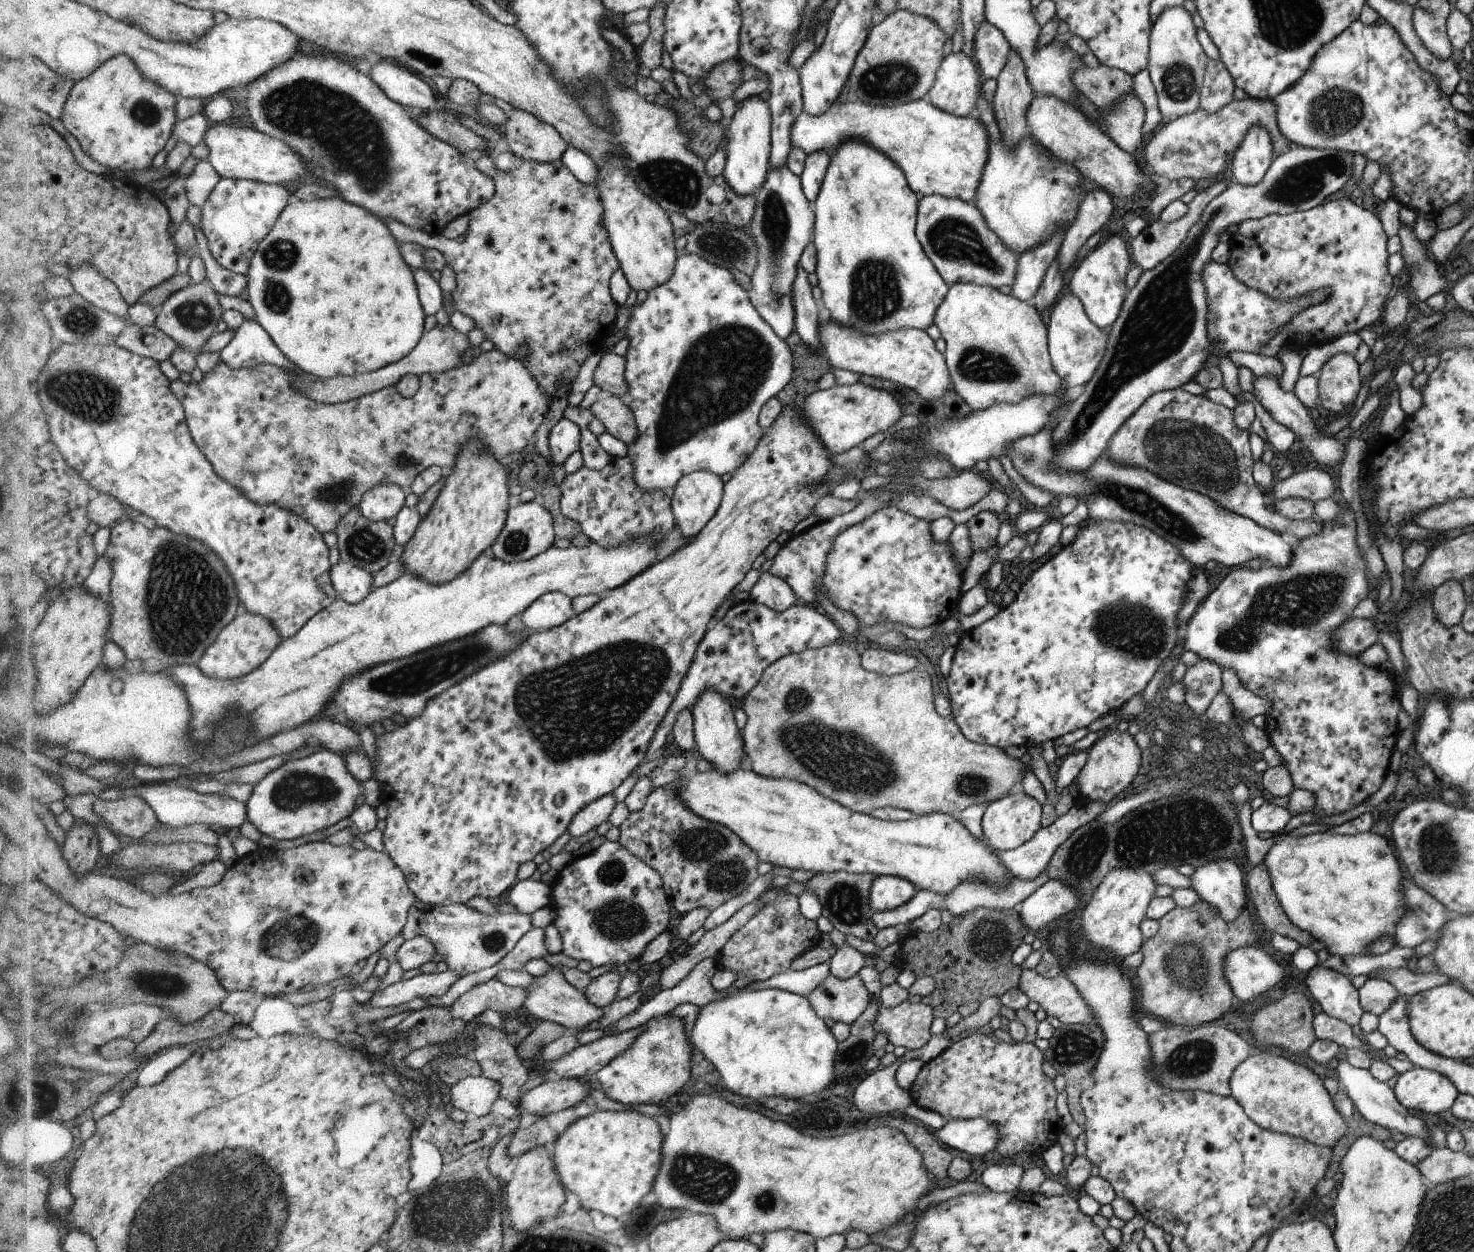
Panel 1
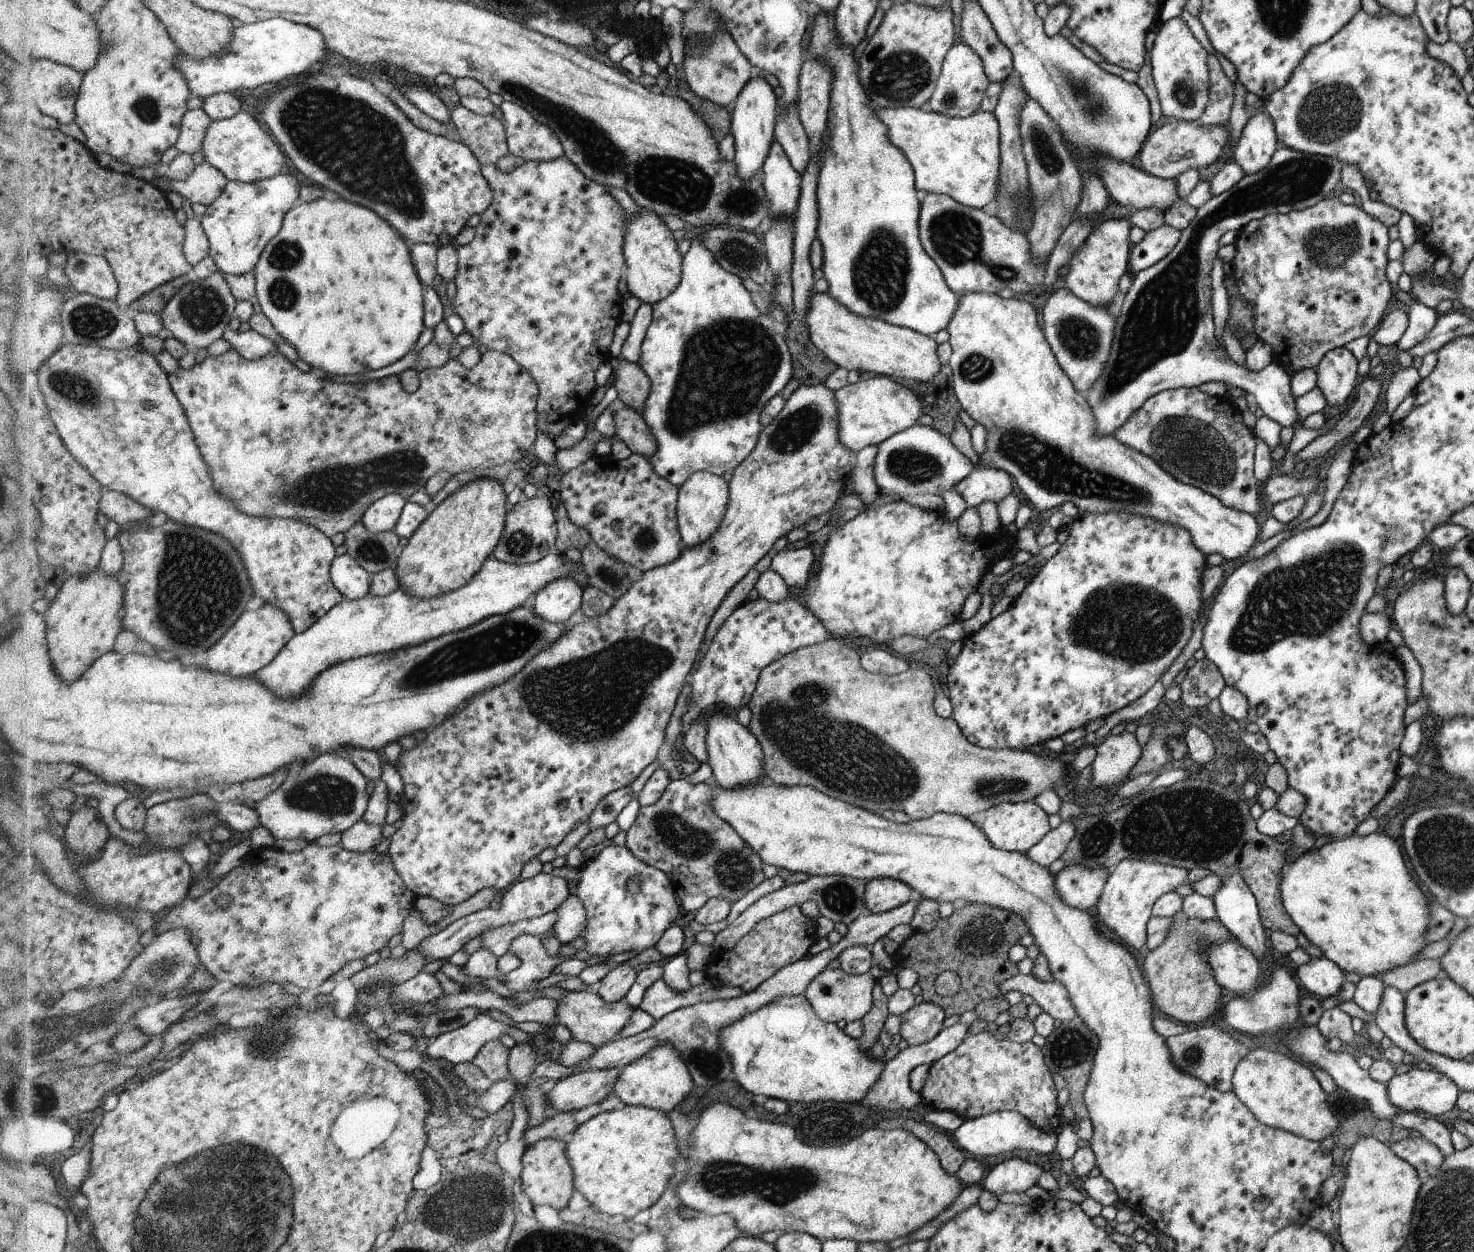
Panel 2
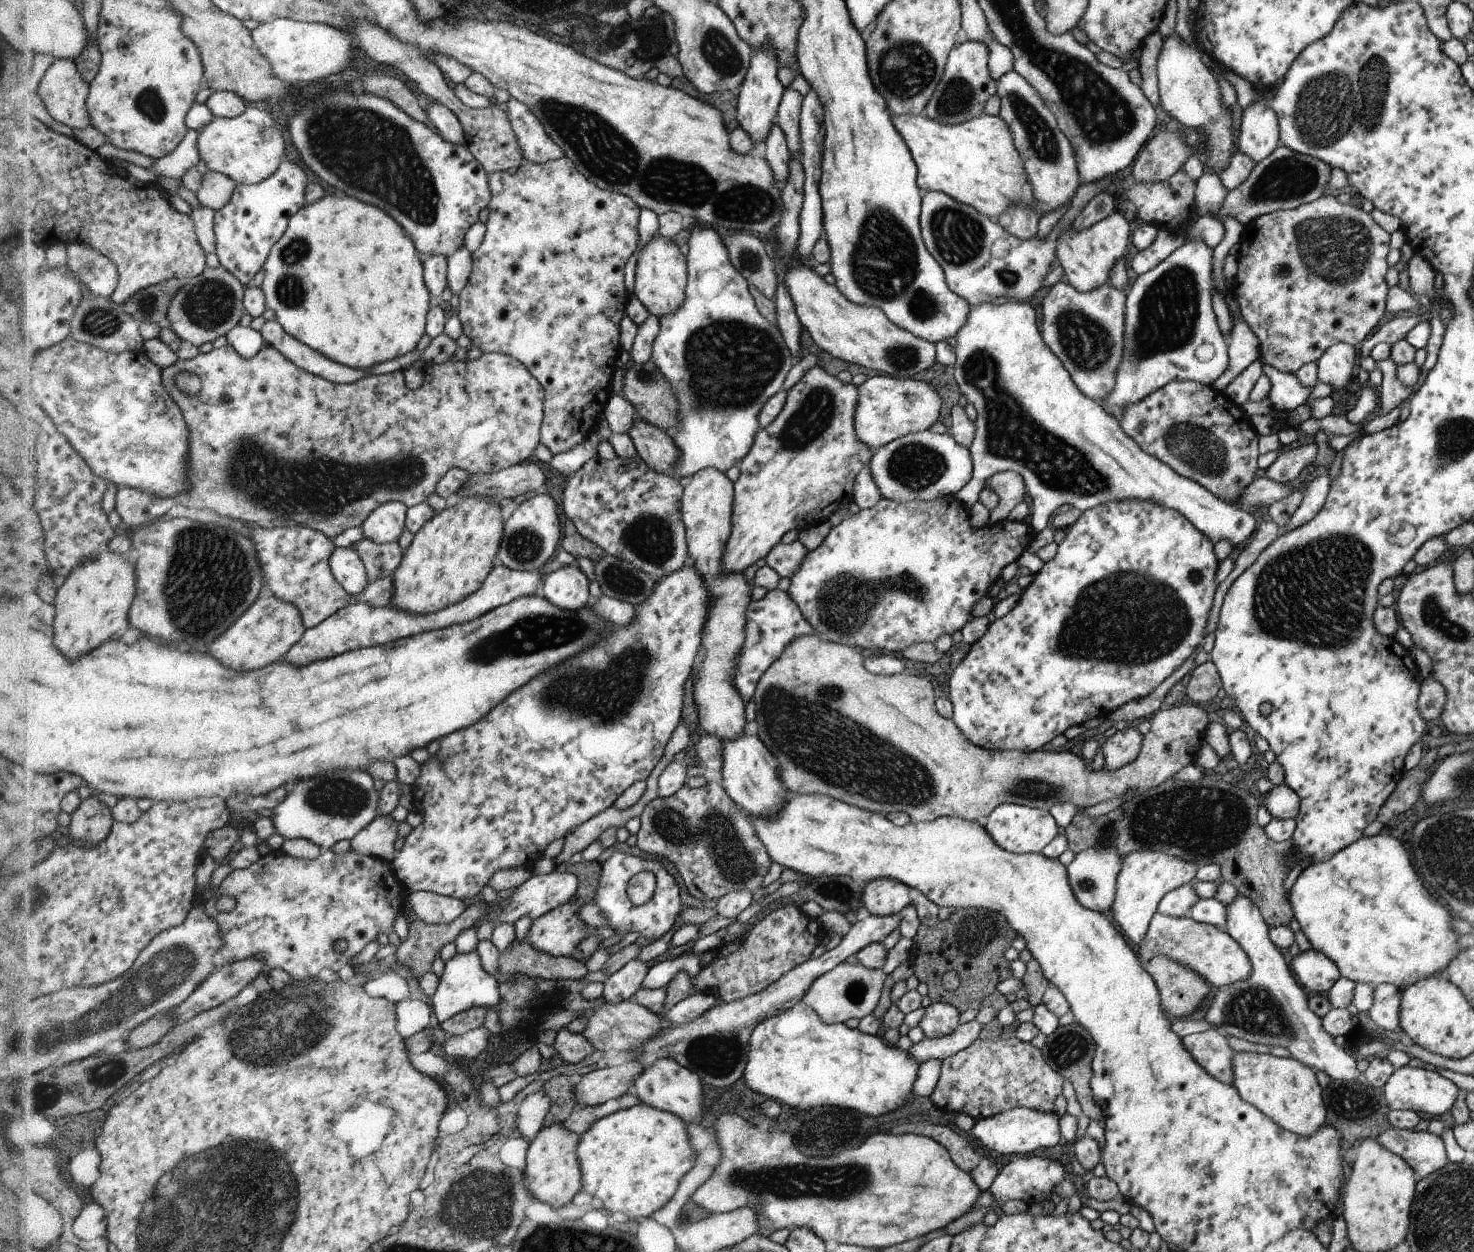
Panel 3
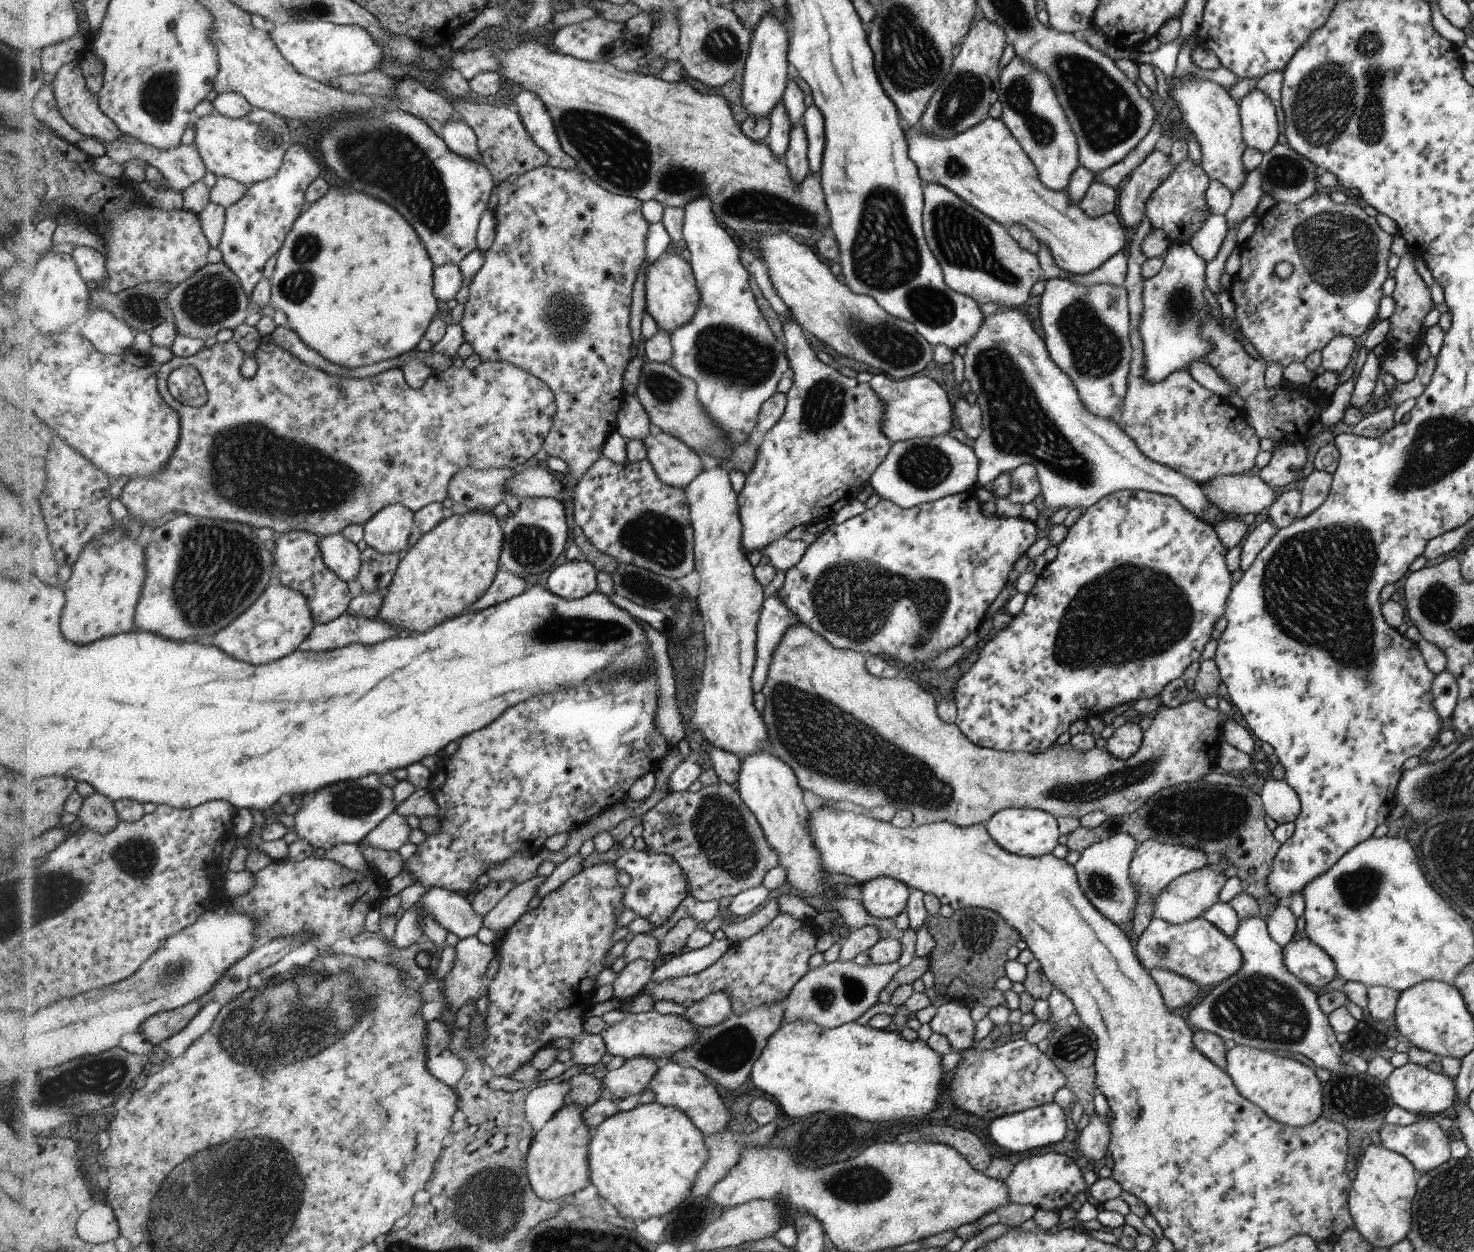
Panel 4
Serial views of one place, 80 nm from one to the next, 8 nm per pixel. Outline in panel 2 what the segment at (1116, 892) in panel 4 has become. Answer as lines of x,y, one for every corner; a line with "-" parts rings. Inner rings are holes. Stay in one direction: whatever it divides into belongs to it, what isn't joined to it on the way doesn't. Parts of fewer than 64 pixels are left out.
1080,863
1064,867
1055,878
1055,891
1061,901
1071,907
1093,911
1101,900
1104,882
1108,880
1111,869
1098,865
1087,868

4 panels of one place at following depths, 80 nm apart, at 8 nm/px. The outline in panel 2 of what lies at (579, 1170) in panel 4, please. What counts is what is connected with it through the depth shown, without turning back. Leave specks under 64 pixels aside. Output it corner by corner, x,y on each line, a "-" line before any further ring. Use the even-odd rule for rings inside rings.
554,1137
541,1138
526,1151
522,1158
523,1192
526,1194
527,1204
548,1204
557,1211
567,1207
572,1193
576,1190
574,1184
573,1167
570,1166
566,1154
566,1142
556,1140

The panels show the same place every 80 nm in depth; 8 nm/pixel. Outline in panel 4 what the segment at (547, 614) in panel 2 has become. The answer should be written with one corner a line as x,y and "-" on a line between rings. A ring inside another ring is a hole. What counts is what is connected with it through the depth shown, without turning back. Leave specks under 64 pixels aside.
581,557
568,561
554,568
546,586
552,594
566,600
588,597
596,590
596,567

